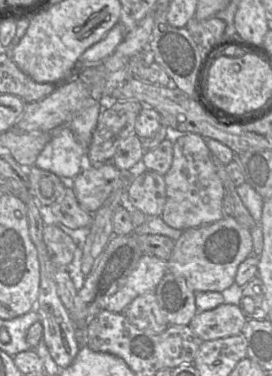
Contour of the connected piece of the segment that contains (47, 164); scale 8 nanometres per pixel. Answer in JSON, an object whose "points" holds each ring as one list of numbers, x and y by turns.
{"points":[[68,125,59,126,50,133,51,139,37,157,34,166,52,172,63,180,72,181,86,164,88,148,85,148,76,140]]}

